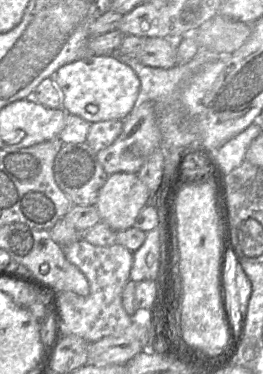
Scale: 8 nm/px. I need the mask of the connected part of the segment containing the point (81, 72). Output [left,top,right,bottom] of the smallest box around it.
[53,54,141,123]

